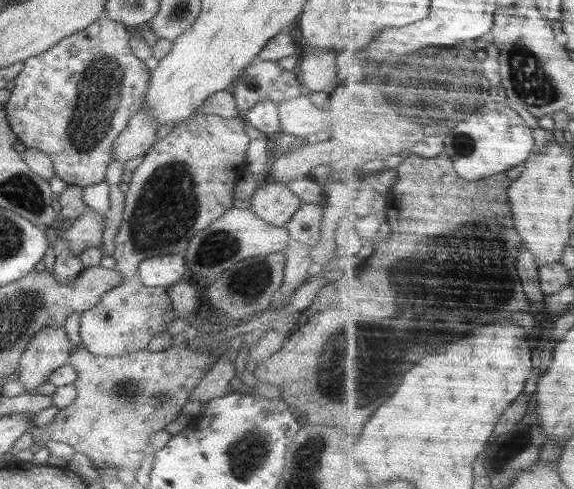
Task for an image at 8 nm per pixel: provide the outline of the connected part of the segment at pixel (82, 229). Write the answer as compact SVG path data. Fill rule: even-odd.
M88 209L67 223L62 235L71 253L78 257L86 248L103 247L105 221L102 219L101 214Z

